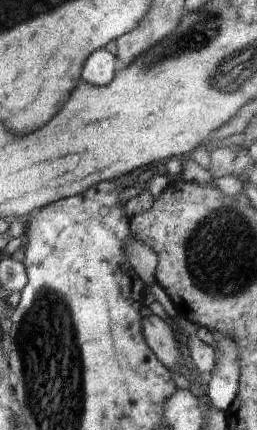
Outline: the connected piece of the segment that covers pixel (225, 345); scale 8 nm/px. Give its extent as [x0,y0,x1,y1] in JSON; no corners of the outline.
[197,325,239,412]

